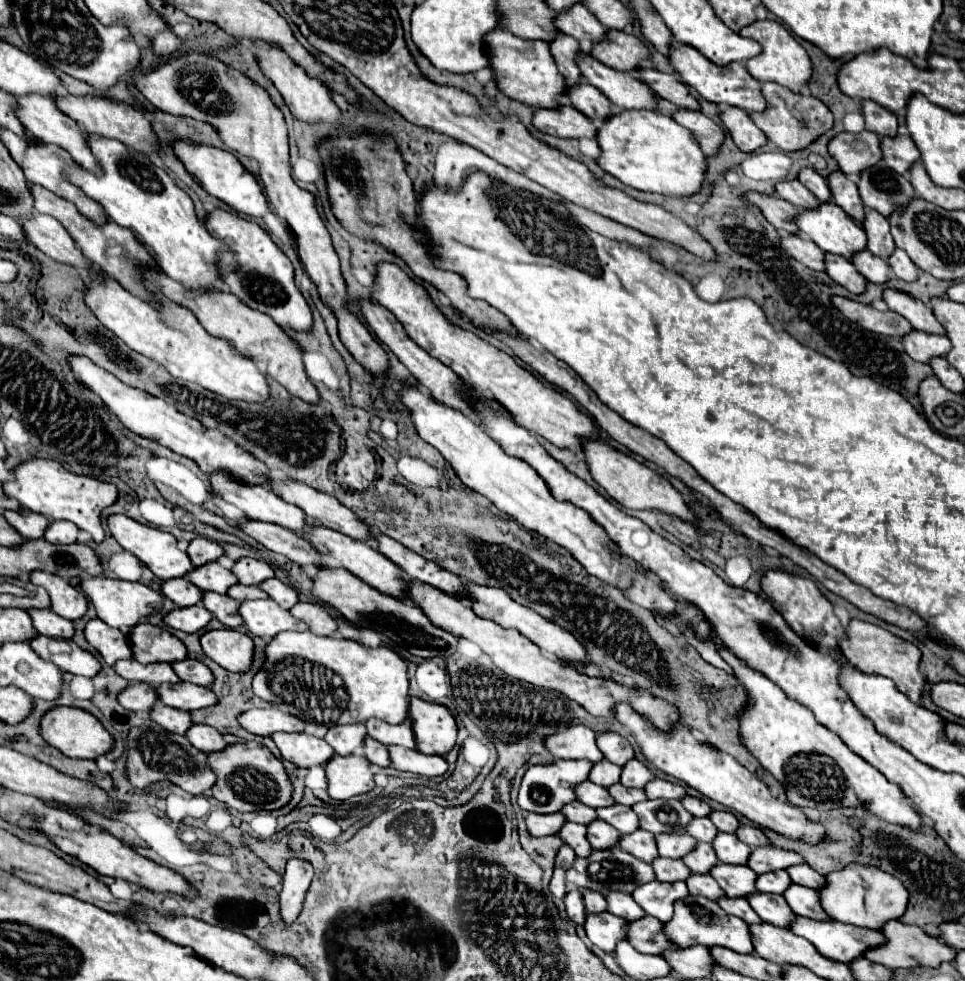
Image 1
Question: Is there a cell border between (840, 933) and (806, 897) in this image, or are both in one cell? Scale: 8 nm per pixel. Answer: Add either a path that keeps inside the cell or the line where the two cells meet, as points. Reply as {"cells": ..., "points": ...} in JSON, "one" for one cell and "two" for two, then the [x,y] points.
{"cells":"two","points":[[796,915],[799,915],[800,917],[814,918],[815,920],[826,920],[830,917]]}

